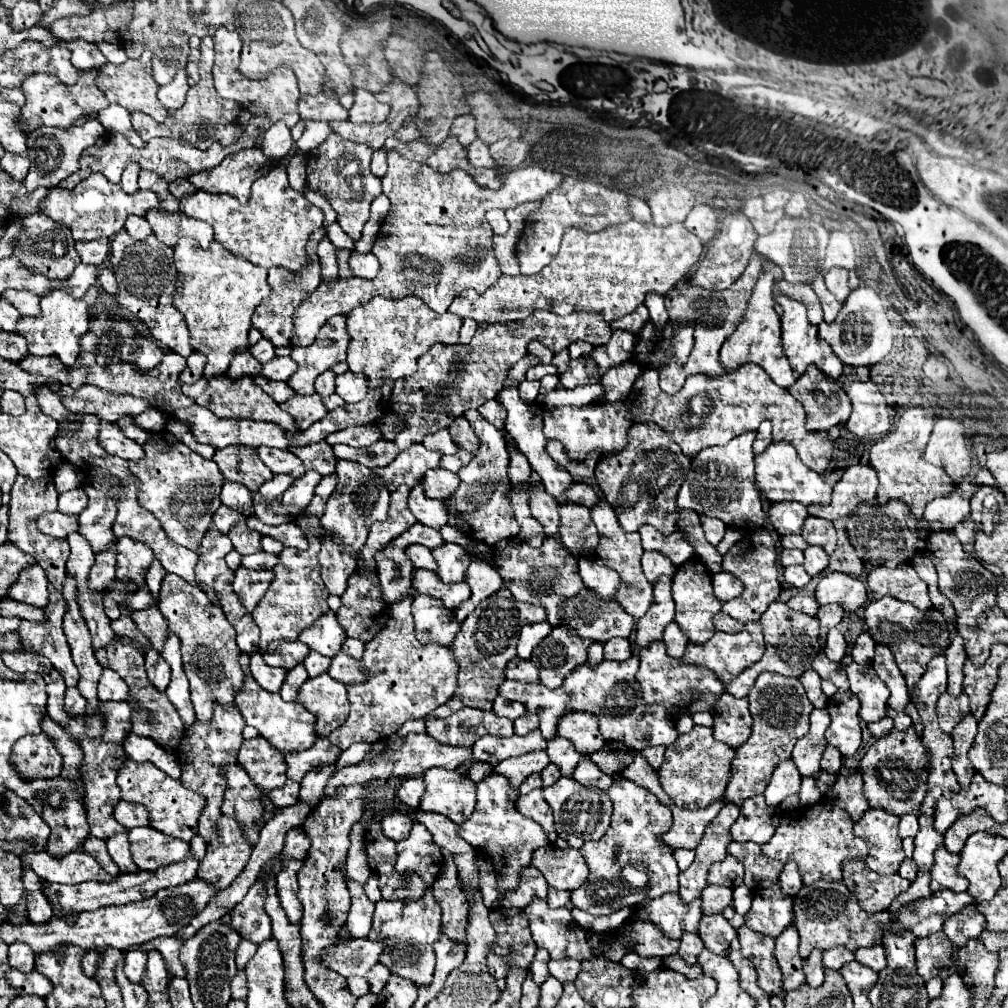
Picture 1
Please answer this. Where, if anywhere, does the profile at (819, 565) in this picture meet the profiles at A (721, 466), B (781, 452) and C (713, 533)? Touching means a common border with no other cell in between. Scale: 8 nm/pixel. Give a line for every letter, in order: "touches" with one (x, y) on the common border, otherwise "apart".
A: apart
B: apart
C: apart

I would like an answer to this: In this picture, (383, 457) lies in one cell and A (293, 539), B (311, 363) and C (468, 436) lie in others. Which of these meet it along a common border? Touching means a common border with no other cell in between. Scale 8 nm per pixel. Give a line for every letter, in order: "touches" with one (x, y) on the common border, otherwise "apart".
A: apart
B: apart
C: apart

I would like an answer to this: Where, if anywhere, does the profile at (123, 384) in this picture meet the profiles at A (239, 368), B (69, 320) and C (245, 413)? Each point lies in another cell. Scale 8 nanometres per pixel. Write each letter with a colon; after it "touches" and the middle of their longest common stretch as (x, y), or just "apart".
A: apart
B: touches (54, 356)
C: touches (187, 395)

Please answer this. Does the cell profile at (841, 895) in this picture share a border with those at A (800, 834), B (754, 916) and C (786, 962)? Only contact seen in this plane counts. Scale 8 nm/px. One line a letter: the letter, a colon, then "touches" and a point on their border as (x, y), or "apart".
A: touches (822, 879)
B: touches (792, 910)
C: touches (798, 940)

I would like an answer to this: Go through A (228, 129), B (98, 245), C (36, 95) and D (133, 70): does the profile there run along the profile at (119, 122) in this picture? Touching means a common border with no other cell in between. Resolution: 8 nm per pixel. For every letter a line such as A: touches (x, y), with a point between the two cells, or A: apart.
A: touches (135, 130)
B: apart
C: touches (103, 108)
D: touches (122, 106)

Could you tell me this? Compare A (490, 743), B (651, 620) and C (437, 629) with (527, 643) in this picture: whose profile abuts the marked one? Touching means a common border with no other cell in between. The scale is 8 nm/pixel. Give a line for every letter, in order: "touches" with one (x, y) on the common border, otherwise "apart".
A: apart
B: apart
C: apart

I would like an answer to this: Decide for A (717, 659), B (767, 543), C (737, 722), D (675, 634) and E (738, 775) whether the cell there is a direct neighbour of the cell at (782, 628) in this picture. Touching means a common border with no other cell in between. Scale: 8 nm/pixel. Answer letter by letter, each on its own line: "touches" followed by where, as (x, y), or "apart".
A: touches (758, 659)
B: touches (766, 609)
C: touches (734, 695)
D: apart
E: touches (772, 672)

